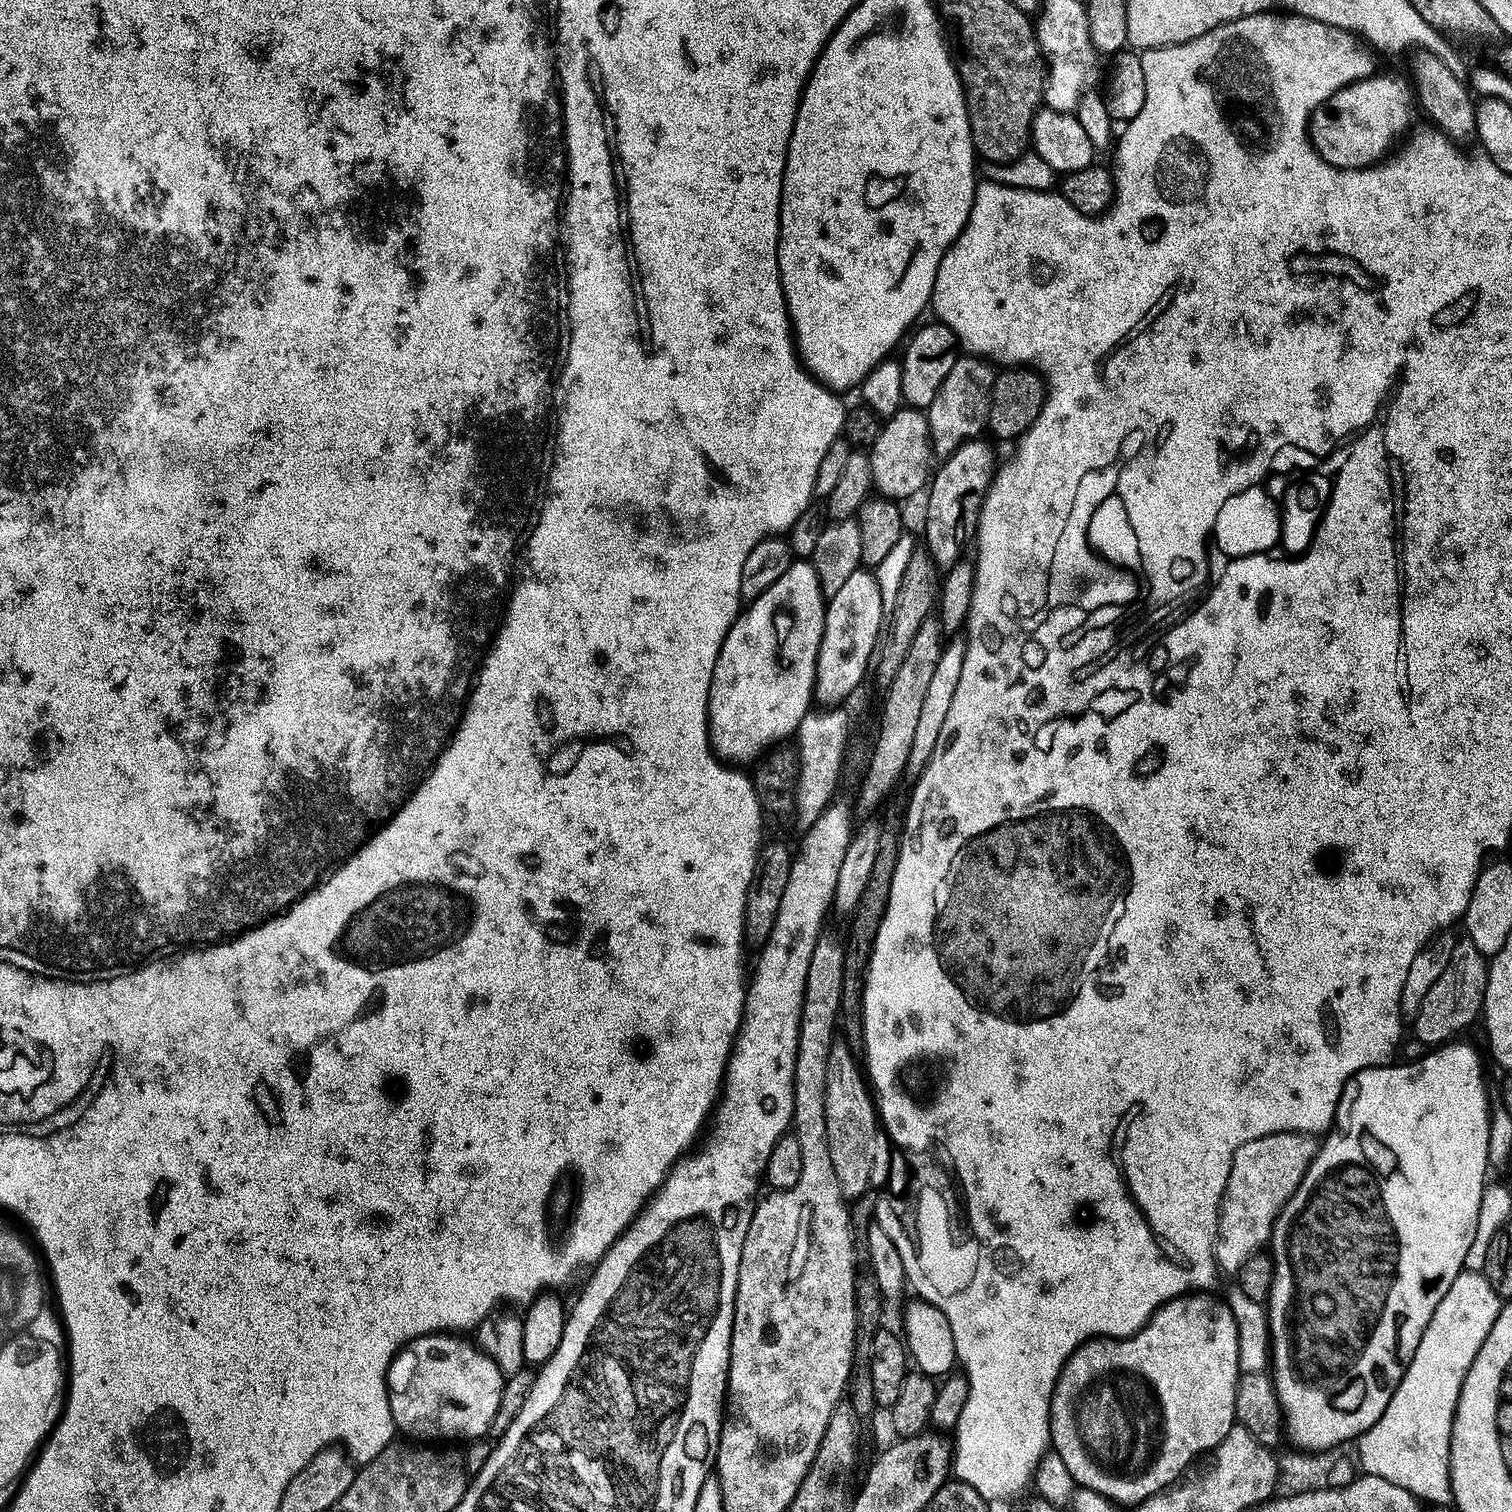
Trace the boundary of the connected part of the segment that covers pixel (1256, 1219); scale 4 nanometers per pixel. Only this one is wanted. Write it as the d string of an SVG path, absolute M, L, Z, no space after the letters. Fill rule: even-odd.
M1287 1132L1246 1142L1234 1158L1230 1182L1224 1200L1220 1203L1220 1234L1216 1241L1216 1266L1232 1278L1239 1277L1248 1260L1263 1253L1272 1243L1276 1219L1290 1202L1292 1195L1302 1186L1308 1168L1318 1151L1315 1136Z

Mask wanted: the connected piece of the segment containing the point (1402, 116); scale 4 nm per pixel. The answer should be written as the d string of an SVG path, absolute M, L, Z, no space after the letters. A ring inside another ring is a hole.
M1373 75L1342 89L1312 115L1312 147L1326 163L1344 169L1345 173L1355 174L1362 168L1381 163L1397 147L1396 139L1409 131L1412 100L1414 104L1414 92L1409 81L1380 75Z

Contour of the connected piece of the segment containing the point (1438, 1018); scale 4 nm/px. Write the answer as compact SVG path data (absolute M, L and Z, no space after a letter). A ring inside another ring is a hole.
M1471 942L1457 943L1454 954L1450 958L1450 967L1446 974L1434 982L1434 990L1426 994L1426 1002L1414 1017L1416 1024L1415 1039L1427 1046L1443 1046L1455 1041L1472 1023L1481 1019L1484 1011L1484 996L1487 994L1489 976L1489 957L1478 950Z

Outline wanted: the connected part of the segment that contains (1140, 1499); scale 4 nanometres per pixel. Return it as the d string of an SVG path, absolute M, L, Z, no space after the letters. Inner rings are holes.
M1189 1294L1178 1300L1171 1300L1152 1315L1152 1319L1141 1332L1123 1338L1089 1340L1072 1355L1064 1368L1059 1369L1056 1393L1052 1395L1052 1448L1062 1458L1062 1462L1066 1462L1066 1470L1070 1470L1080 1488L1091 1488L1117 1506L1144 1504L1151 1496L1158 1495L1163 1488L1171 1489L1199 1456L1207 1457L1215 1453L1216 1447L1228 1437L1230 1430L1237 1427L1236 1399L1241 1375L1240 1331L1232 1309L1227 1303L1223 1299L1215 1300L1212 1294Z

